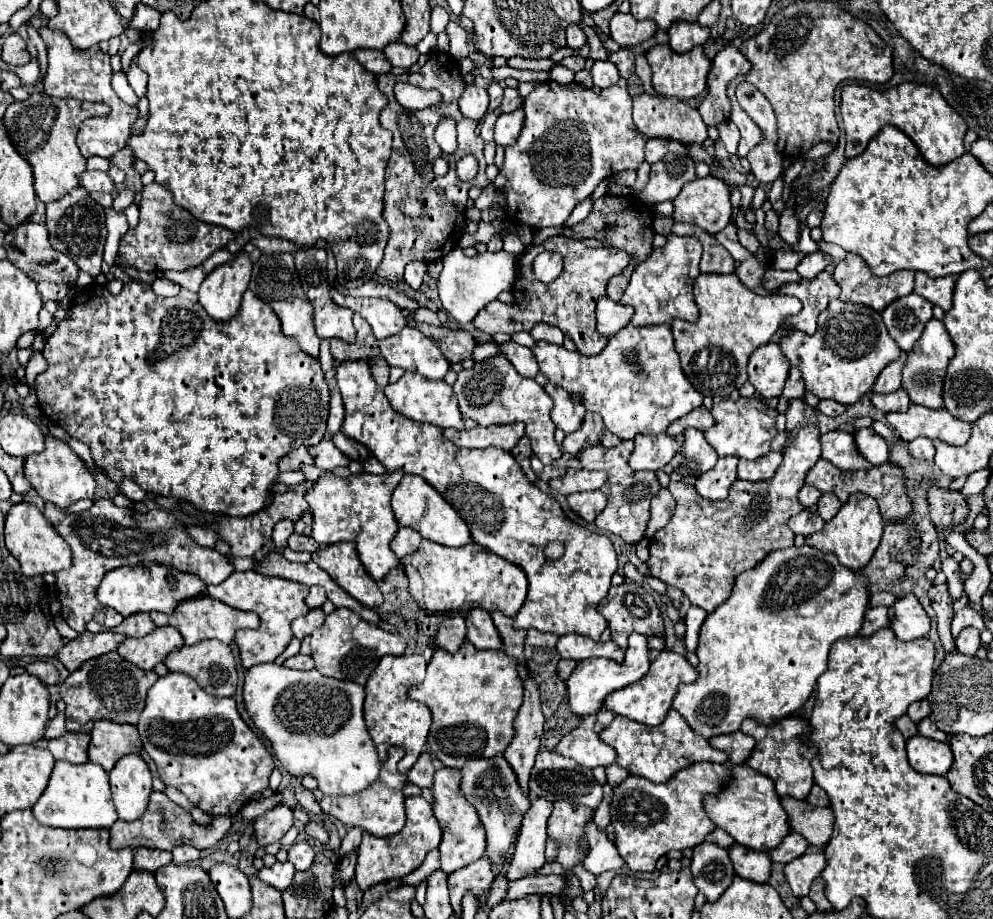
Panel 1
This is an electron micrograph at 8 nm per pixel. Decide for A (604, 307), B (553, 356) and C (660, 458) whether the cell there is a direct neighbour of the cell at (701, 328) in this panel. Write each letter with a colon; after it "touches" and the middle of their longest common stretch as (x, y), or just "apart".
A: apart
B: touches (680, 363)
C: apart

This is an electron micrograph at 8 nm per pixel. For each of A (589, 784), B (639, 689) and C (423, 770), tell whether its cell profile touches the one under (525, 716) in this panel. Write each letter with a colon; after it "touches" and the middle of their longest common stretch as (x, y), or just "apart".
A: touches (531, 770)
B: apart
C: apart

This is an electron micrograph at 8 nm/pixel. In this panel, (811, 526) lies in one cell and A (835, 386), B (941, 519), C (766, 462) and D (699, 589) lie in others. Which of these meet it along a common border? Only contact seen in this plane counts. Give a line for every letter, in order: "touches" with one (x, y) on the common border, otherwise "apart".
A: apart
B: apart
C: apart
D: touches (788, 519)

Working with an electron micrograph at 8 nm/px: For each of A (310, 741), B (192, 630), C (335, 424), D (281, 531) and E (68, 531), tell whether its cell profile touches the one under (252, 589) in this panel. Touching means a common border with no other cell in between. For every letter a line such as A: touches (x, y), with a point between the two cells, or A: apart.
A: touches (260, 663)
B: touches (236, 609)
C: apart
D: apart
E: touches (222, 581)

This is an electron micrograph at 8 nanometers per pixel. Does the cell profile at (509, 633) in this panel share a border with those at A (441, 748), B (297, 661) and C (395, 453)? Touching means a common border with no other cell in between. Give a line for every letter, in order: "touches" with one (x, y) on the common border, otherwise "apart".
A: touches (508, 655)
B: apart
C: touches (516, 627)

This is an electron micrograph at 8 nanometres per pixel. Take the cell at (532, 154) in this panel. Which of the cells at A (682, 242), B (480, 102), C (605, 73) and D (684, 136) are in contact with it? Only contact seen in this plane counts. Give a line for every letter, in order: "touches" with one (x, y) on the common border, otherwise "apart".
A: apart
B: apart
C: touches (612, 85)
D: touches (632, 113)

